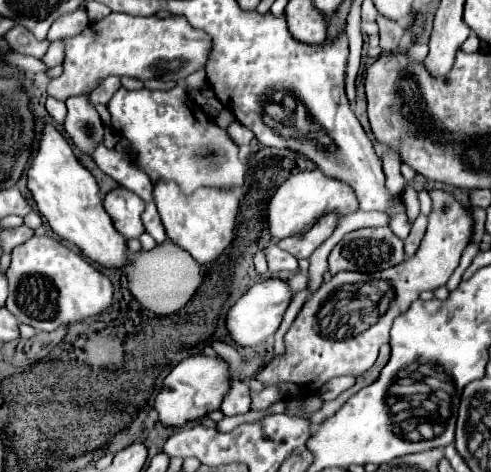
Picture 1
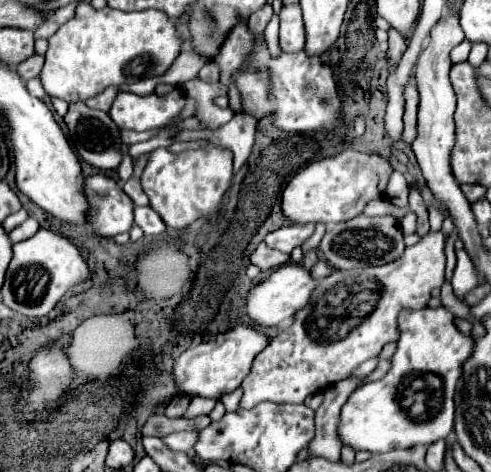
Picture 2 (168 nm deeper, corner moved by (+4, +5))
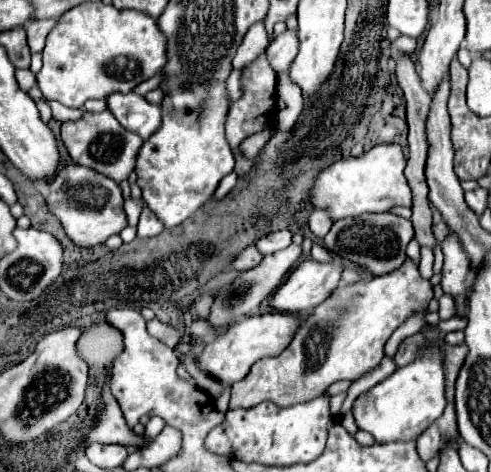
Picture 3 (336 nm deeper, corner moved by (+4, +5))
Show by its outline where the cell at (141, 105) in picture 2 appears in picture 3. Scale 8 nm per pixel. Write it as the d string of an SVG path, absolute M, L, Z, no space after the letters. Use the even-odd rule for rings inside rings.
M134 91L112 93L106 103L114 117L120 121L120 125L132 133L138 133L142 139L148 139L162 123L160 105L148 103L142 95Z

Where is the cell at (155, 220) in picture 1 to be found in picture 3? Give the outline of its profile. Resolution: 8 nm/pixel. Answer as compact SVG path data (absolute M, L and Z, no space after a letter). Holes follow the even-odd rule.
M144 207L140 221L138 221L138 237L154 237L162 229L164 229L164 225L158 221L158 217L148 207Z

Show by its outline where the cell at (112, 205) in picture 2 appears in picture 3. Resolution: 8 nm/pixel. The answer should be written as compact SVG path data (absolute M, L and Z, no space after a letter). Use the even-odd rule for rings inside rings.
M64 167L58 171L58 177L50 183L48 187L48 197L46 197L48 209L60 219L64 225L68 237L80 245L80 247L94 247L104 243L110 235L120 233L126 225L126 213L122 209L122 191L120 185L94 169L88 167ZM86 197L96 197L90 205L86 205Z

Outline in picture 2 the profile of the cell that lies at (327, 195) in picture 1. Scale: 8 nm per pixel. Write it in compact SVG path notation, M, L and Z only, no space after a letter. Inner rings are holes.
M354 149L342 151L310 163L286 187L282 197L282 211L294 223L326 223L336 225L358 217L374 199L384 199L384 187L392 175L392 163L382 155L368 155ZM382 177L382 193L378 189Z

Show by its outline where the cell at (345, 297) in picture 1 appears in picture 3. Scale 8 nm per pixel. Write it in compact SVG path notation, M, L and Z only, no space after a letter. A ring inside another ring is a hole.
M410 257L400 269L372 277L370 281L338 285L338 289L300 323L294 339L280 355L256 361L250 373L230 387L230 409L246 409L262 401L290 407L324 395L334 381L354 381L362 377L382 361L388 337L412 313L424 311L432 297L432 283L420 275L418 265Z

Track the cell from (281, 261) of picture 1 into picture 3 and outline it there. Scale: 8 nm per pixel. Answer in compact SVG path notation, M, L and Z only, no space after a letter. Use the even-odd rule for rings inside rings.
M250 245L246 247L244 251L240 251L234 261L230 263L232 269L238 269L238 271L246 271L246 269L252 269L254 265L258 265L258 261L262 261L262 253L256 249L256 245Z

